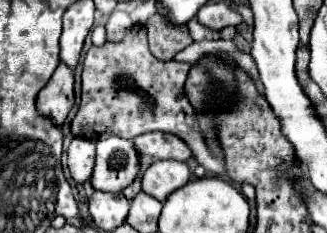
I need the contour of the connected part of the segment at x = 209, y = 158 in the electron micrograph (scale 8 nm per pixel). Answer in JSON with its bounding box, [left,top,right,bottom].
[72,25,226,173]

